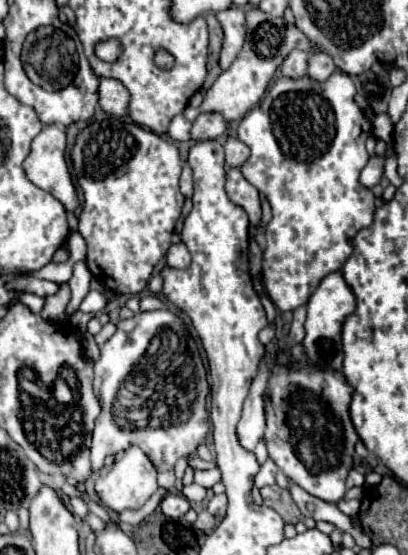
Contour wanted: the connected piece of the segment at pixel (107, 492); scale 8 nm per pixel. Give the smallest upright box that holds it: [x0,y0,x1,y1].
[95,446,157,512]

